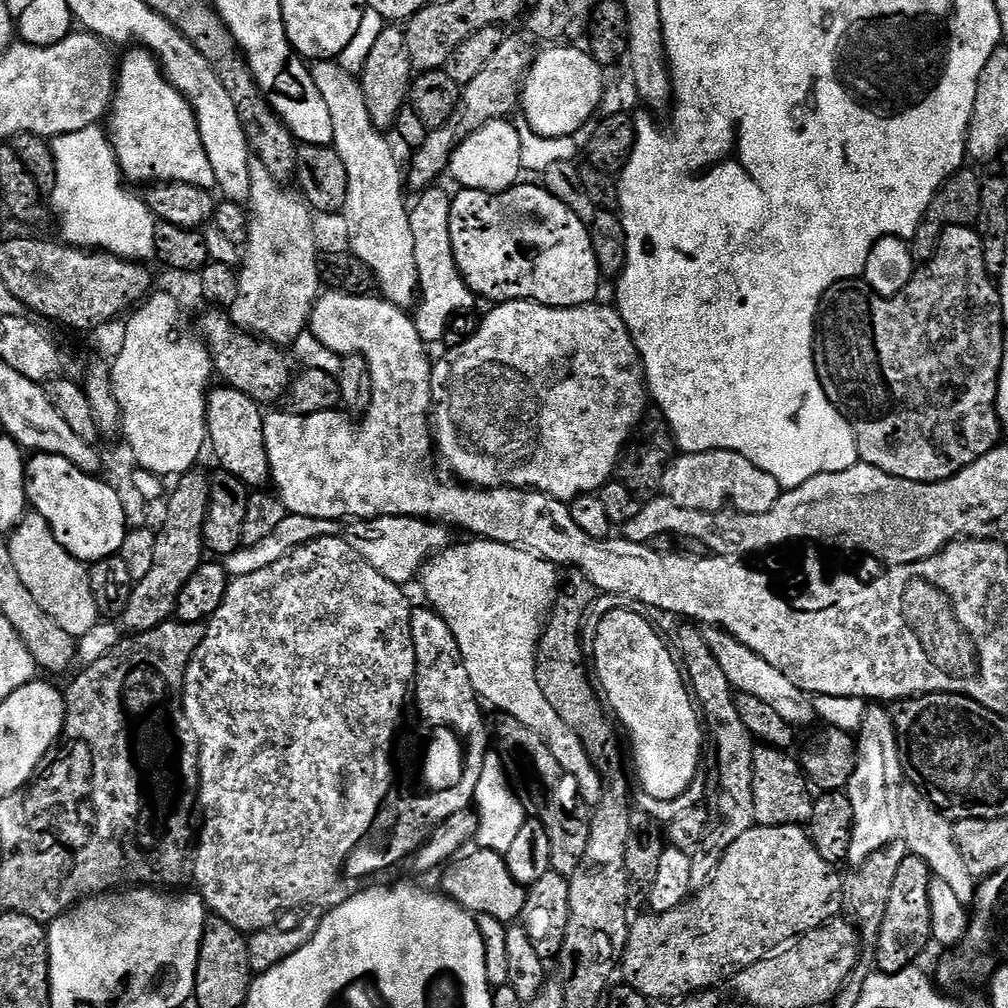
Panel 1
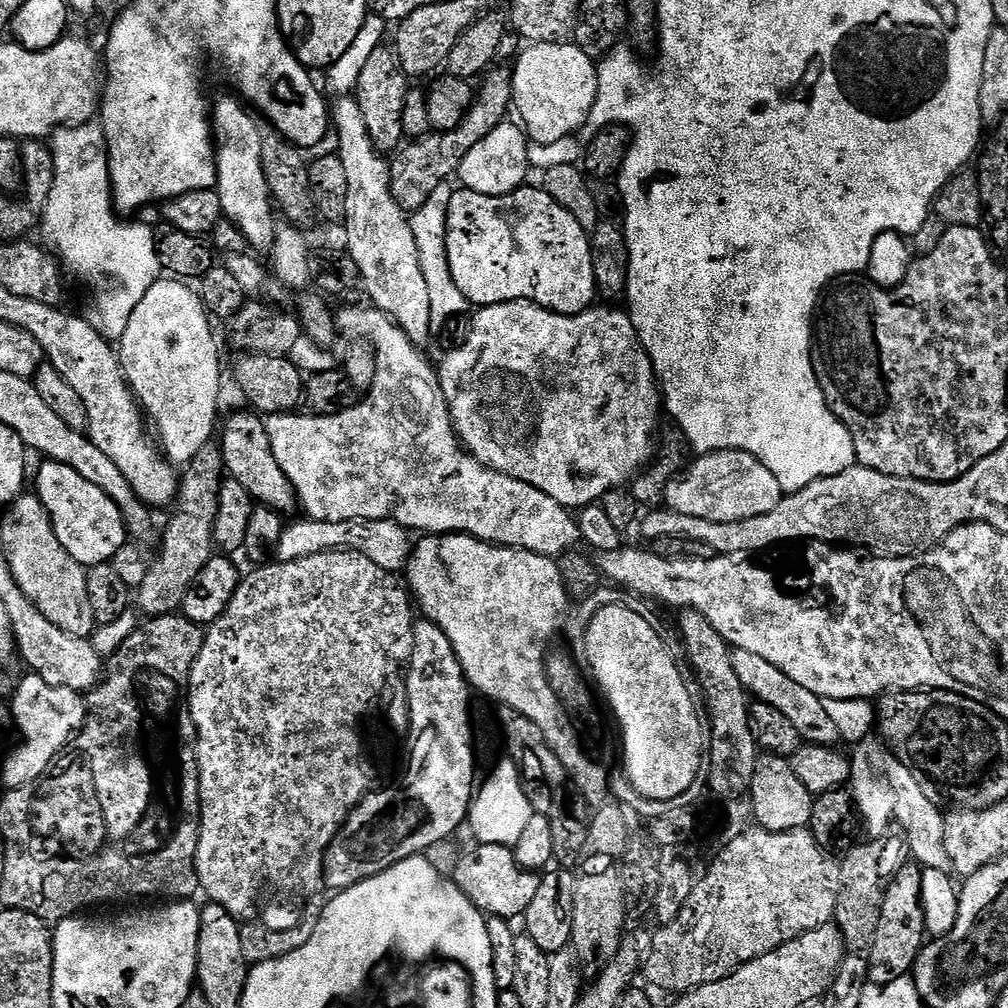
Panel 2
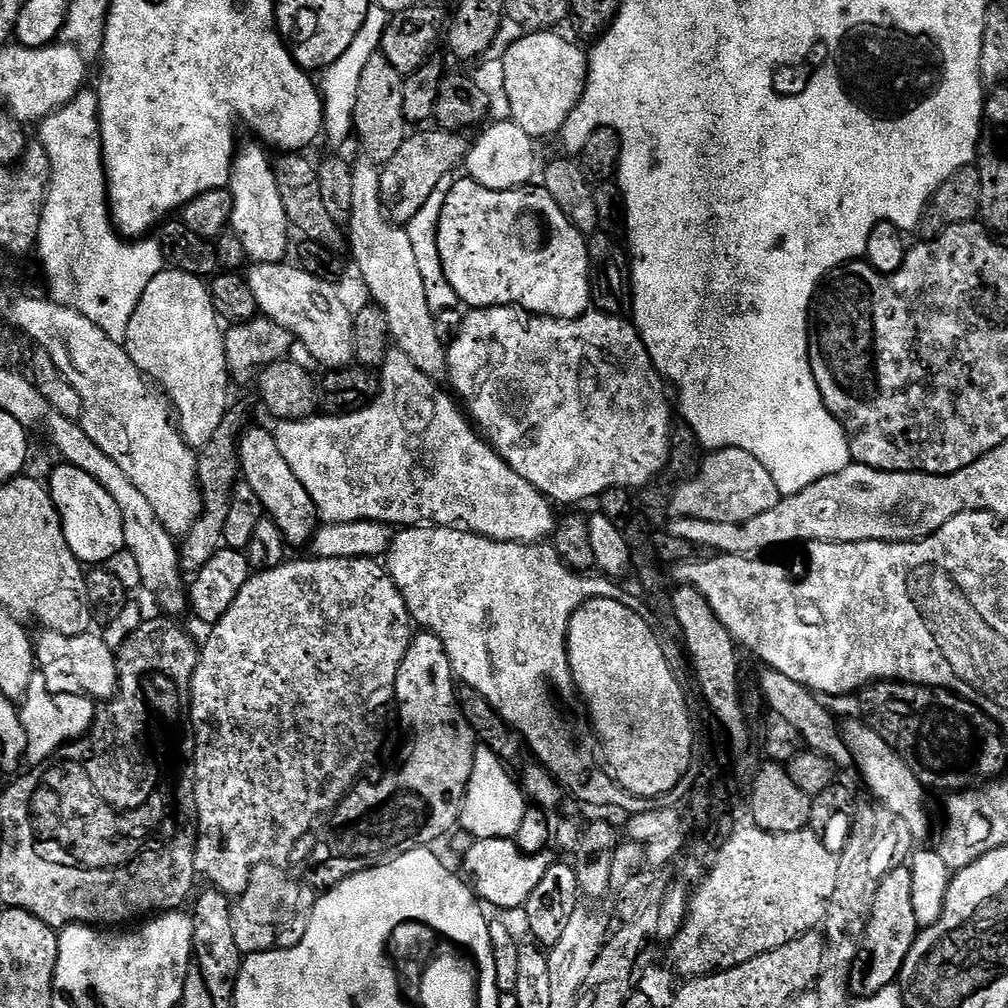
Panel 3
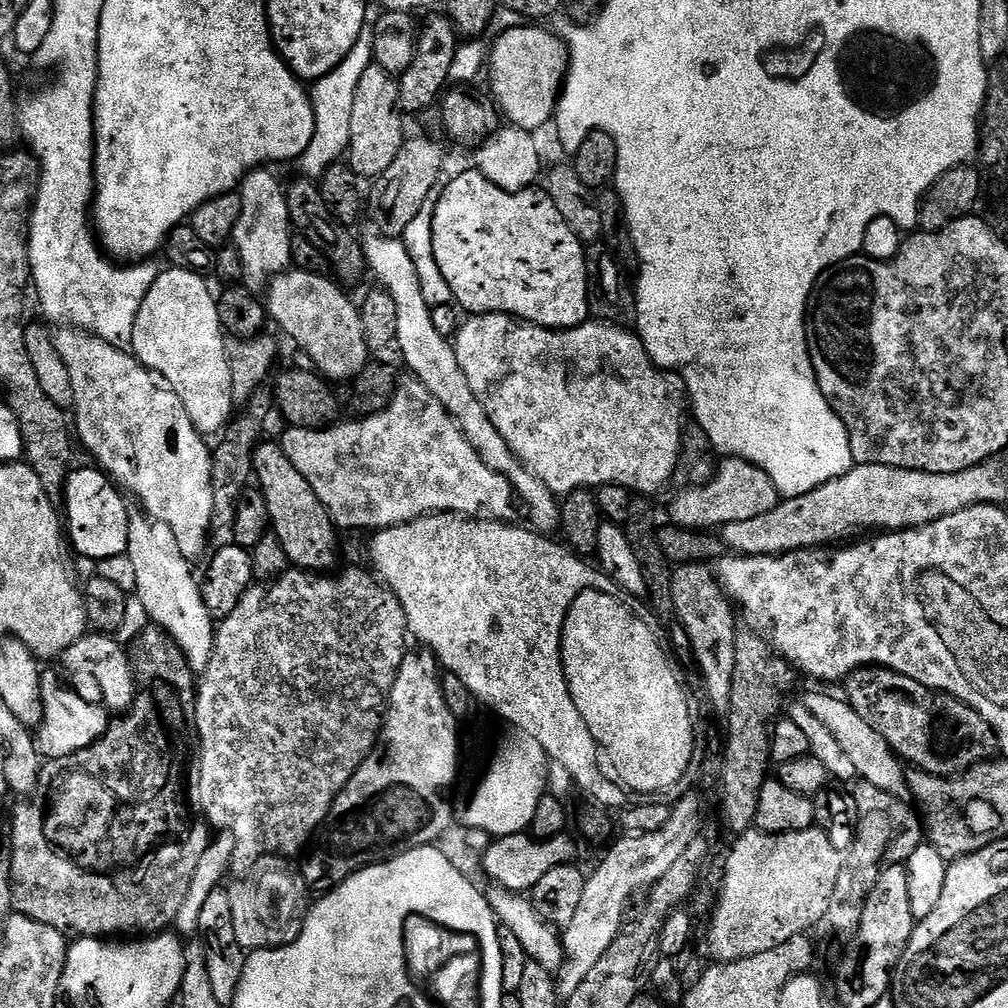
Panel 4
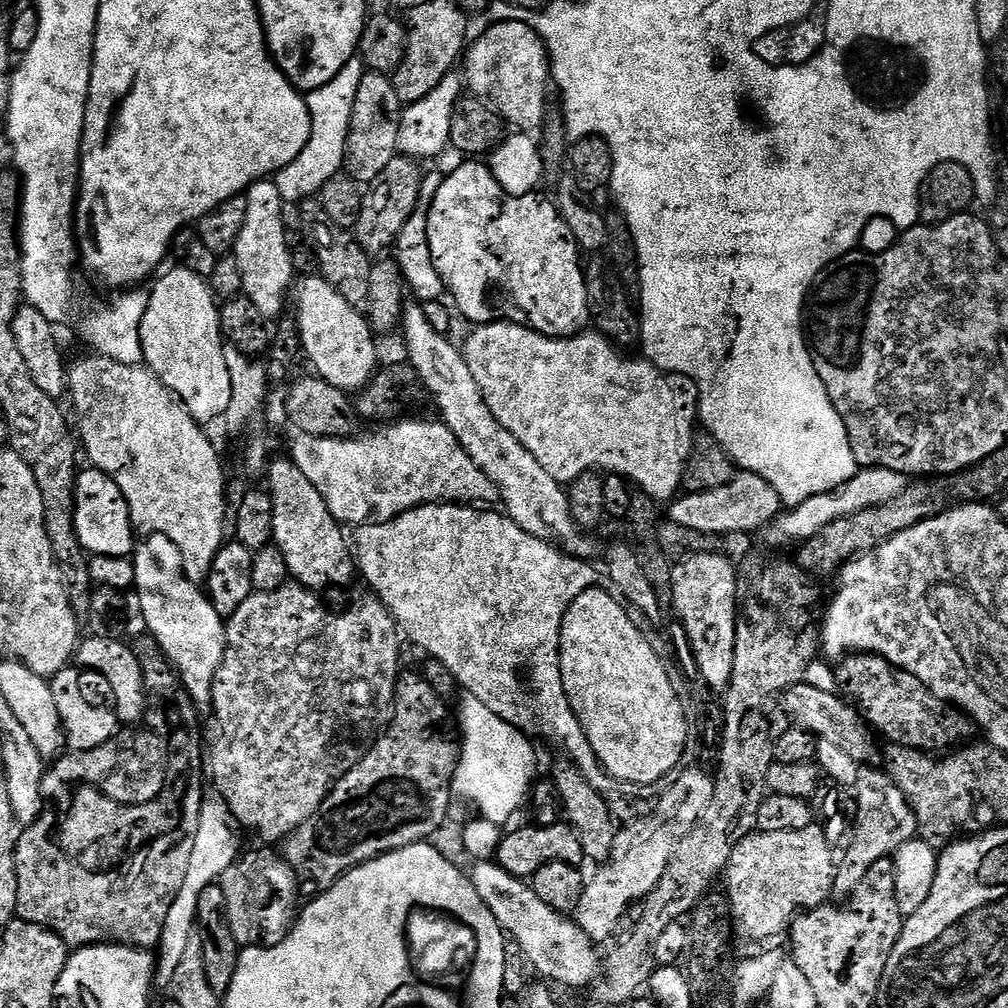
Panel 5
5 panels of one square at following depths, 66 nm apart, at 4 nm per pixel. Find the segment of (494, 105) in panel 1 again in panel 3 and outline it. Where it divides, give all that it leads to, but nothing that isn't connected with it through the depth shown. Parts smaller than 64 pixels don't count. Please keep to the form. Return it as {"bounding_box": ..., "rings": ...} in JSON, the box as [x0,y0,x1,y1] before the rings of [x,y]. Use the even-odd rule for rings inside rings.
{"bounding_box":[379,130,470,226],"rings":[[[420,130],[417,136],[409,135],[398,146],[398,154],[390,158],[390,162],[379,169],[380,173],[380,205],[384,208],[388,219],[394,224],[407,226],[410,218],[422,210],[426,198],[430,198],[434,186],[438,186],[441,178],[453,175],[465,163],[470,149],[469,137],[462,132],[446,132],[443,130]]]}

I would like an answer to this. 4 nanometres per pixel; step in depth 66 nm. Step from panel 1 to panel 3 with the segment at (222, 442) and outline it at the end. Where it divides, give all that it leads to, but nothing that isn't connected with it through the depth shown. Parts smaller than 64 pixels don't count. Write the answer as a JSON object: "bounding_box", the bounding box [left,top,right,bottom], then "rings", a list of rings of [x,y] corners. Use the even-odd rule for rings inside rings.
{"bounding_box":[239,426,318,545],"rings":[[[248,426],[239,435],[239,475],[243,483],[258,494],[258,502],[262,502],[267,519],[272,520],[278,526],[278,530],[284,535],[289,545],[307,545],[316,535],[318,517],[316,507],[306,494],[306,486],[294,478],[294,470],[282,458],[282,450],[278,450],[278,442],[271,431],[264,428]]]}

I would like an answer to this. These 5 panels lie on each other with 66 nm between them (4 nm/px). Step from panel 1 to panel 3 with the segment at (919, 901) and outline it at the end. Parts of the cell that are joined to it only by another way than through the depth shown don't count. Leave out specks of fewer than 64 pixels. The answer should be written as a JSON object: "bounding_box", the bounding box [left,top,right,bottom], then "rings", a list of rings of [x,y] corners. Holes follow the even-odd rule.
{"bounding_box":[850,866,918,997],"rings":[[[894,866],[886,878],[882,878],[868,919],[868,929],[860,944],[860,953],[852,964],[850,988],[857,997],[873,996],[878,990],[899,981],[902,966],[918,935],[912,891],[911,867]]]}

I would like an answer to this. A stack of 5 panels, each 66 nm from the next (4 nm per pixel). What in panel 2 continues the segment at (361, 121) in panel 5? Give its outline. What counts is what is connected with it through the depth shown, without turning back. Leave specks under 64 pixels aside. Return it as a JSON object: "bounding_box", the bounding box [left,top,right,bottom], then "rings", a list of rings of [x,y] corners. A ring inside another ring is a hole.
{"bounding_box":[354,46,409,154],"rings":[[[388,46],[376,48],[366,61],[366,66],[362,66],[362,74],[358,74],[354,99],[358,102],[358,110],[362,110],[362,119],[366,122],[366,134],[370,134],[370,142],[374,142],[374,146],[382,154],[395,153],[405,139],[402,106],[406,106],[409,87],[409,77],[404,75],[395,51]]]}

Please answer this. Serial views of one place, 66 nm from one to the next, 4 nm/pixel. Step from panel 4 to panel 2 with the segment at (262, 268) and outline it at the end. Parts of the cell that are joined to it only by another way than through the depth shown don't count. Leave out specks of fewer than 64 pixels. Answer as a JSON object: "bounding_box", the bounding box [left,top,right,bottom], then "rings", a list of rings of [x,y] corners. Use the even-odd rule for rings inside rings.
{"bounding_box":[210,95,278,250],"rings":[[[235,95],[232,96],[218,97],[210,112],[216,146],[215,189],[222,198],[225,217],[242,230],[249,249],[268,250],[276,237],[278,221],[273,198],[268,193],[266,174],[262,170],[262,128],[248,114],[249,109]]]}

